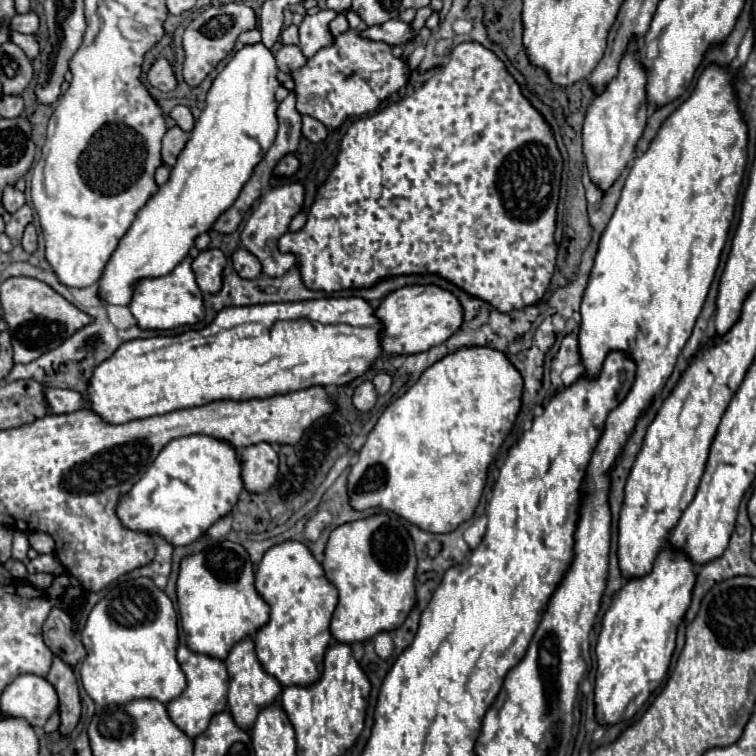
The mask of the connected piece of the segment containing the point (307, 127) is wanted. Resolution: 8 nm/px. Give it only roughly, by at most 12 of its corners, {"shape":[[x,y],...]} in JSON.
{"shape":[[303,116],[303,136],[311,142],[327,138],[327,128],[311,116]]}

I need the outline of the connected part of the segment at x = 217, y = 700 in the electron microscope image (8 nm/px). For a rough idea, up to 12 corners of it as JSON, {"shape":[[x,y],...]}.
{"shape":[[179,648],[187,688],[167,704],[189,738],[227,710],[223,660]]}

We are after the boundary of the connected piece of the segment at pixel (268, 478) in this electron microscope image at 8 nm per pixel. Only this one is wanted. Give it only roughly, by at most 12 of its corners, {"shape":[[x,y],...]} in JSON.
{"shape":[[267,442],[237,450],[243,486],[265,492],[279,458]]}

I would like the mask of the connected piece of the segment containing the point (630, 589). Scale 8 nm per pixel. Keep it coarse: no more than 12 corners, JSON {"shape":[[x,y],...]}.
{"shape":[[665,548],[603,616],[595,718],[631,720],[665,680],[695,586]]}

